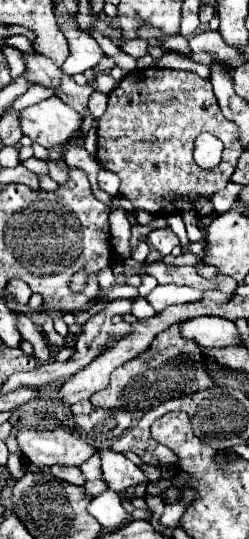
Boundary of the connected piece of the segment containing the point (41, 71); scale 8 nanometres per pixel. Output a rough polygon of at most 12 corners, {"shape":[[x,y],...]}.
{"shape":[[25,54],[31,84],[59,86],[61,68],[43,54]]}

